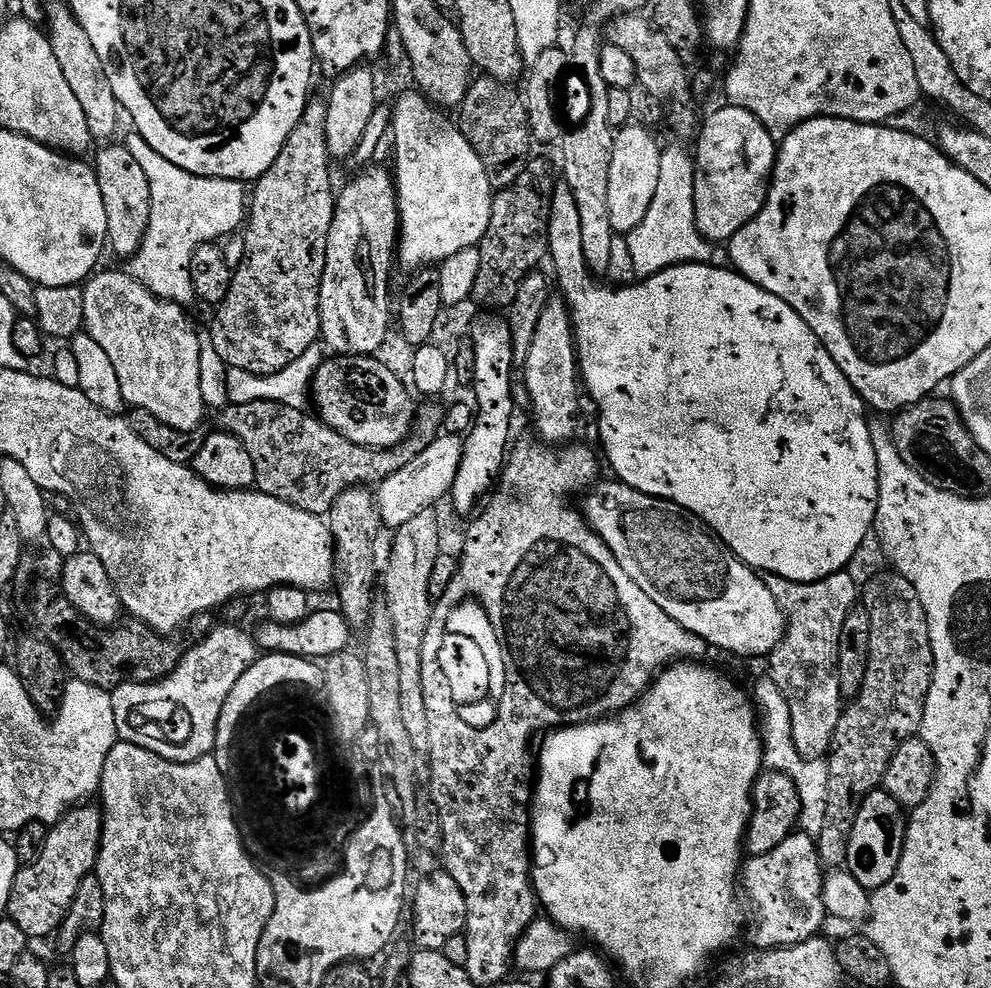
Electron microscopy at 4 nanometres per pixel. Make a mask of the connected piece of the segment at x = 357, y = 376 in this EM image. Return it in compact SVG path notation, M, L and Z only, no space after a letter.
M341 356L331 359L325 359L312 376L310 400L311 403L316 403L315 415L323 420L326 427L334 429L339 436L363 448L377 450L399 448L414 431L418 408L412 405L413 393L406 384L404 389L403 382L386 365L379 364L379 359L371 356Z

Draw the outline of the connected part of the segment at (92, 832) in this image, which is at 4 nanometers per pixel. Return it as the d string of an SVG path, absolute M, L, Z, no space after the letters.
M84 802L68 809L67 816L47 829L43 847L31 867L21 867L16 873L6 916L30 938L48 936L51 932L53 935L66 918L82 878L93 875L100 853L104 814L99 807L90 805Z

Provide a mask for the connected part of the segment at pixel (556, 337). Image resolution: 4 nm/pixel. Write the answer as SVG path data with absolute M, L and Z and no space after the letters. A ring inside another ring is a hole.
M549 299L546 310L542 310L542 318L538 318L538 327L534 330L534 343L530 346L530 354L526 354L522 372L524 388L528 391L529 402L532 403L532 424L537 432L535 435L548 446L567 445L580 420L582 380L578 375L572 313L568 311L563 299Z

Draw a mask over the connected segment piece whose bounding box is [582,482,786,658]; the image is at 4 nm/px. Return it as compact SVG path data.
M603 482L597 483L595 487L583 497L583 500L585 500L584 508L582 507L582 515L584 519L587 520L588 525L591 526L592 531L602 538L602 542L614 554L614 558L618 558L618 566L622 566L622 570L626 570L626 574L631 580L652 599L654 606L658 606L667 616L674 618L674 622L678 622L678 626L682 626L690 634L702 638L713 649L721 648L722 651L729 652L732 656L771 657L772 652L783 642L784 630L786 627L784 612L778 606L778 602L774 598L771 587L769 587L767 583L763 584L763 582L759 580L761 577L757 575L753 569L749 568L747 564L743 564L733 552L728 551L715 535L701 530L691 519L681 515L681 513L677 511L673 505L669 504L667 500L659 500L653 496L647 496L619 482L611 483L612 484L603 484Z

